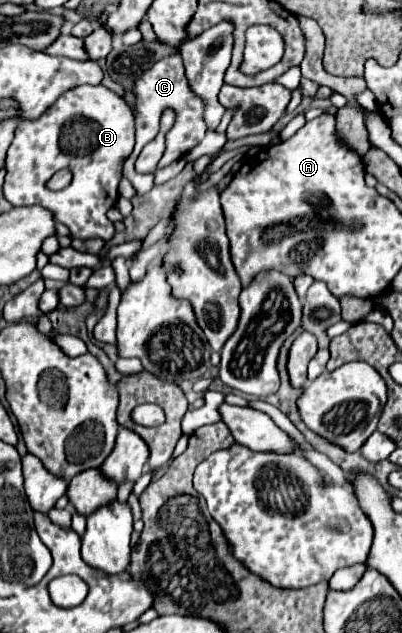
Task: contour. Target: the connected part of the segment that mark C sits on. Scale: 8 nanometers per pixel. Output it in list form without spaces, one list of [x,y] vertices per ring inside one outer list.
[[[169,55],[159,59],[151,69],[147,69],[135,83],[133,83],[133,95],[135,95],[135,117],[137,117],[137,143],[135,149],[131,153],[131,157],[127,159],[125,167],[123,167],[123,175],[133,183],[133,187],[137,189],[137,195],[147,193],[153,187],[153,175],[143,175],[135,171],[135,161],[141,153],[141,149],[153,141],[157,137],[159,131],[159,121],[165,109],[173,109],[175,111],[175,125],[167,131],[165,139],[167,139],[167,149],[163,153],[163,159],[159,161],[159,167],[167,167],[169,163],[181,159],[183,155],[187,155],[203,137],[205,137],[205,119],[203,119],[203,111],[205,111],[205,103],[201,101],[201,97],[197,97],[187,83],[185,77],[185,69],[183,69],[183,61],[181,55]]]

